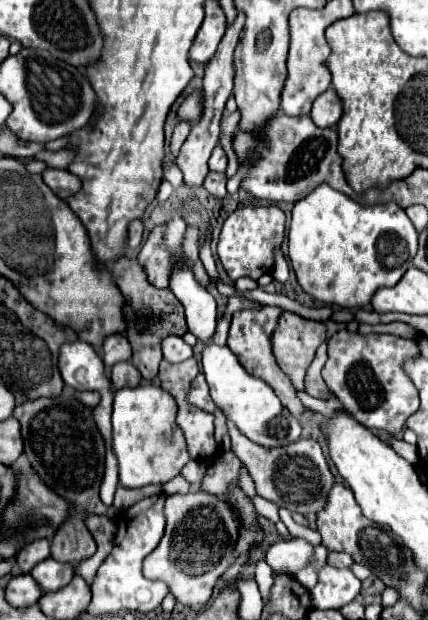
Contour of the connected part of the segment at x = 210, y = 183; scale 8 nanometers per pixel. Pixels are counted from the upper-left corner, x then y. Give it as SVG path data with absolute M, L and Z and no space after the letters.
M209 173L207 177L205 177L205 183L203 183L203 187L213 195L213 197L225 197L227 195L227 189L225 189L225 183L227 183L227 177L221 173L221 175L217 175L217 173Z

